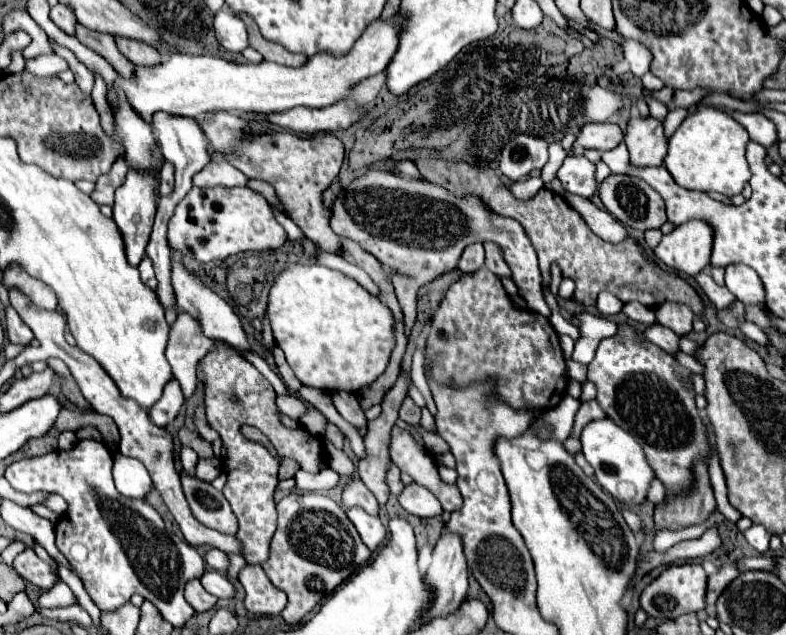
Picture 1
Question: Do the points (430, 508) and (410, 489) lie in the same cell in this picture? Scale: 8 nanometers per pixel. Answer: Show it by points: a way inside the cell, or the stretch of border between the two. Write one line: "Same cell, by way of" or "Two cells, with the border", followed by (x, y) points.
Same cell, by way of (419, 501)

